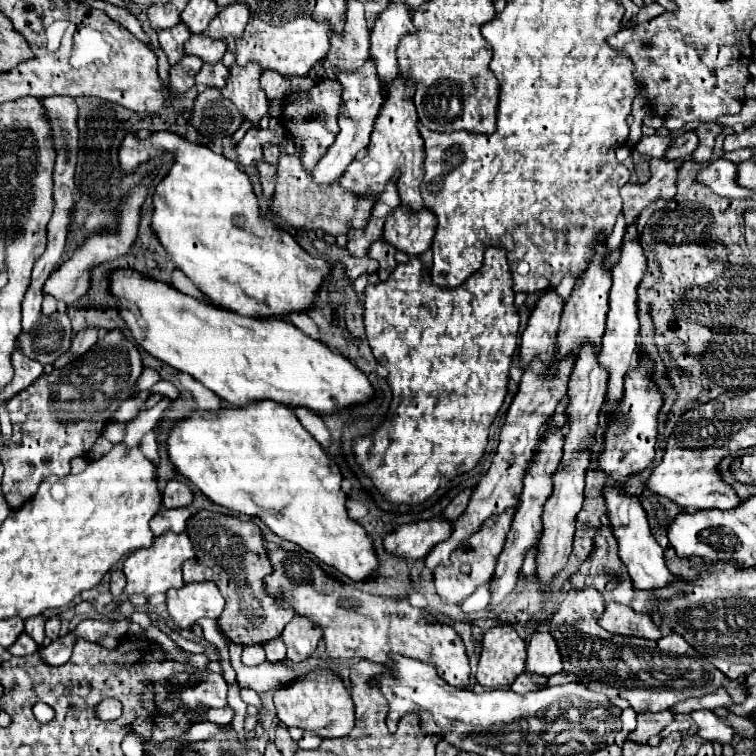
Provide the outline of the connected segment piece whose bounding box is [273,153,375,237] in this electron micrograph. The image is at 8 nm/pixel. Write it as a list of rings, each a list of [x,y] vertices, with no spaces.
[[[281,153],[279,165],[277,165],[277,189],[273,195],[273,207],[275,207],[277,215],[283,221],[287,221],[289,225],[293,225],[297,229],[305,229],[305,231],[323,231],[323,233],[329,233],[335,237],[347,235],[353,225],[357,229],[365,227],[373,205],[375,205],[373,199],[353,195],[347,189],[343,189],[339,185],[339,179],[335,179],[329,185],[315,183],[311,173],[301,167],[299,155]]]

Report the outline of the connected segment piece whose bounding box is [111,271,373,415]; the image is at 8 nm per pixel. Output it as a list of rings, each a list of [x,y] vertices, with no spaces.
[[[113,271],[111,293],[119,301],[121,319],[131,329],[135,341],[155,359],[169,367],[191,375],[211,389],[225,405],[245,407],[251,401],[271,399],[285,407],[307,407],[319,415],[333,415],[347,407],[367,403],[373,397],[373,387],[363,371],[359,371],[349,359],[333,353],[325,343],[307,337],[295,325],[283,319],[253,319],[233,311],[205,305],[189,295],[179,293],[167,283],[147,279],[135,271]]]

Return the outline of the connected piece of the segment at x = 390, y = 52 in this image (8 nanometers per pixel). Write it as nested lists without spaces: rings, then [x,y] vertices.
[[[389,3],[389,7],[377,15],[375,27],[371,31],[371,57],[377,65],[383,89],[399,75],[395,51],[399,39],[413,31],[411,13],[413,11],[403,3]]]

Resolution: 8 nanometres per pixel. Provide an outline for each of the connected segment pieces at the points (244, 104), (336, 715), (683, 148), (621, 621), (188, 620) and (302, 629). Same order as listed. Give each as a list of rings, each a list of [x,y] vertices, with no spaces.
[[[249,63],[249,65],[231,65],[227,85],[221,89],[225,97],[229,97],[237,109],[241,109],[243,117],[247,121],[253,121],[259,125],[259,119],[267,113],[269,103],[265,97],[265,91],[259,85],[263,69],[261,65]]]
[[[315,669],[297,677],[291,685],[277,689],[273,695],[277,717],[285,727],[299,727],[321,737],[345,737],[355,725],[355,707],[351,695],[339,673],[329,669]]]
[[[689,131],[689,133],[685,133],[685,135],[681,135],[681,137],[672,140],[669,149],[667,149],[667,153],[665,153],[664,159],[671,161],[683,158],[685,155],[693,153],[693,151],[697,149],[697,145],[699,145],[697,133],[695,133],[695,131]]]
[[[609,603],[597,623],[609,633],[623,637],[643,637],[643,639],[659,639],[659,627],[645,613],[633,613],[627,605]]]
[[[211,581],[189,583],[181,589],[167,591],[167,605],[171,619],[179,629],[189,629],[203,617],[217,619],[223,613],[225,599],[219,587]]]
[[[295,615],[285,631],[283,631],[283,641],[287,645],[287,659],[293,663],[301,663],[313,655],[317,649],[317,643],[321,639],[321,627],[315,625],[311,619],[305,619],[301,615]]]

